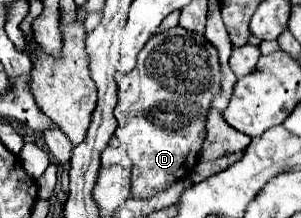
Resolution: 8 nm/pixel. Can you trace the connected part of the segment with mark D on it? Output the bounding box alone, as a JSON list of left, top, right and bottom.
[113,27,221,199]

